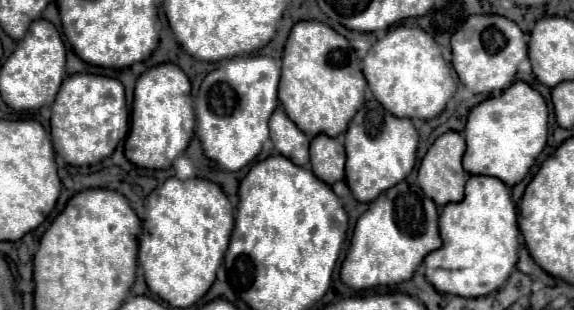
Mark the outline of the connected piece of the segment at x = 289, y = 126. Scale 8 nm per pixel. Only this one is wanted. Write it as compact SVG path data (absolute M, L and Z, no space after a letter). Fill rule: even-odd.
M278 108L270 118L270 140L274 142L274 148L294 164L308 164L310 140L302 130L296 128L296 124L284 114L282 108Z

